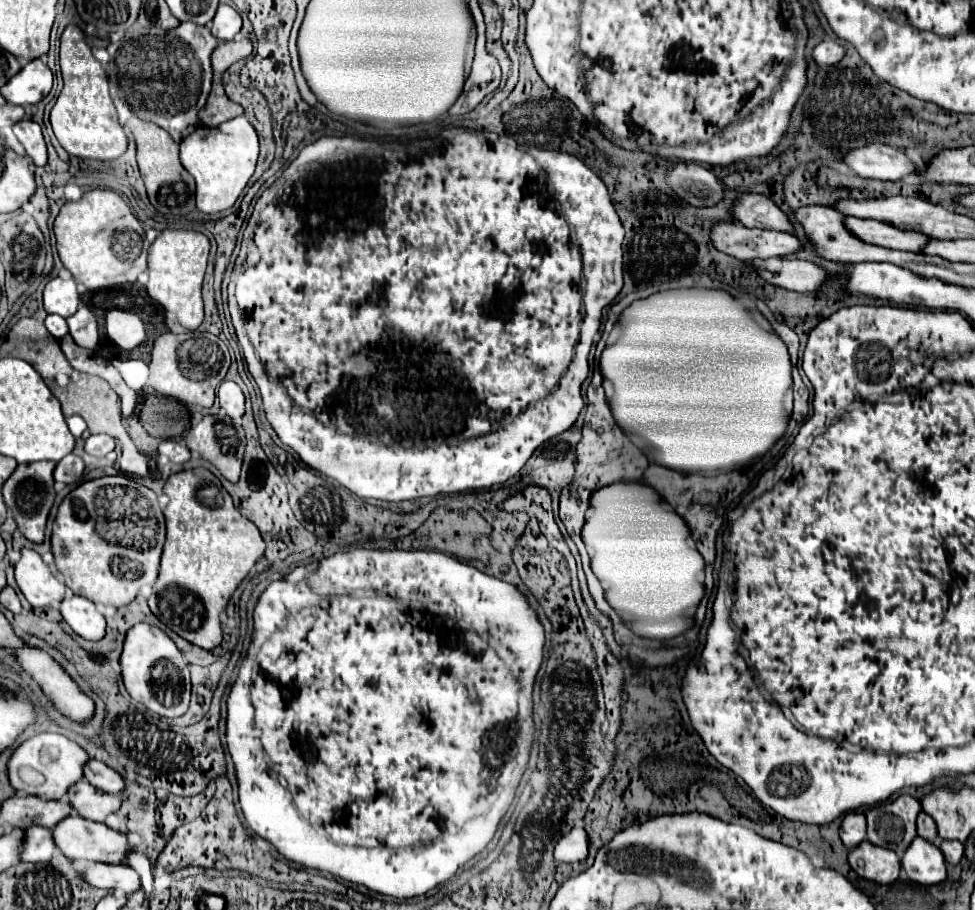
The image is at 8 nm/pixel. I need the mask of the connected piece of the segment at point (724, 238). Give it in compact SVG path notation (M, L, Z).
M718 221L718 223L712 225L710 241L720 253L726 253L726 255L730 255L738 261L750 261L750 259L756 259L756 257L770 259L770 257L780 257L780 255L788 255L788 253L794 253L794 251L802 249L802 243L796 237L792 237L790 233L748 229L740 223L724 223L724 221Z

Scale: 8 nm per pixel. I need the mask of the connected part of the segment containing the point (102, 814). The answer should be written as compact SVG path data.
M78 781L68 789L68 801L76 809L76 813L90 821L104 821L110 813L120 809L120 795L104 793L88 781Z

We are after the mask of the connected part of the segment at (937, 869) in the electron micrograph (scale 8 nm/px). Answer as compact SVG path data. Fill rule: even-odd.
M914 837L902 857L902 869L908 879L920 885L936 885L946 879L946 861L940 849L924 841L922 837Z

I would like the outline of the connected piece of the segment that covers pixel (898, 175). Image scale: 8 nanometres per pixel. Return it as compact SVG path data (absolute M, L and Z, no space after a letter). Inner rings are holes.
M872 143L872 145L848 149L842 155L842 161L856 175L868 179L900 181L916 171L916 165L904 155L904 151L884 143Z

